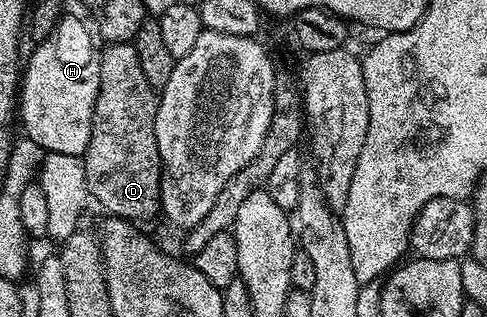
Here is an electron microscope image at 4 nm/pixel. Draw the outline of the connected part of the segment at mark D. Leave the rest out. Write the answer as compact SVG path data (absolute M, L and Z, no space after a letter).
M112 42L102 51L100 88L92 116L92 136L82 159L89 197L107 211L107 215L123 220L150 218L160 210L162 196L162 161L156 144L156 112L159 91L148 84L140 68L140 56L133 42Z

